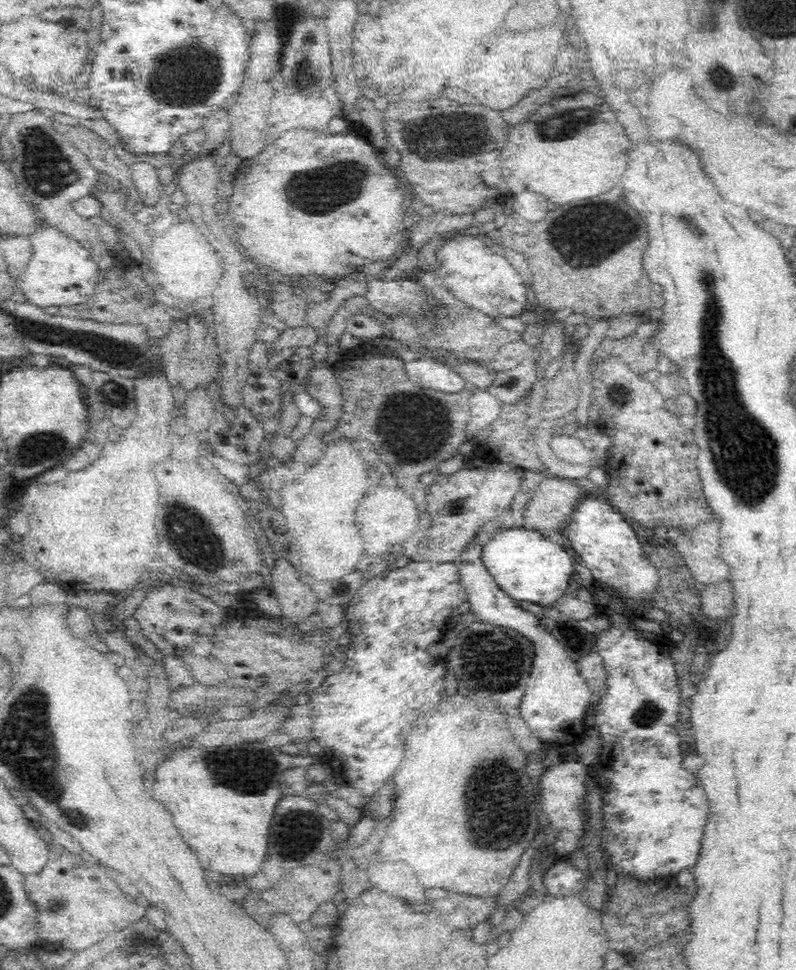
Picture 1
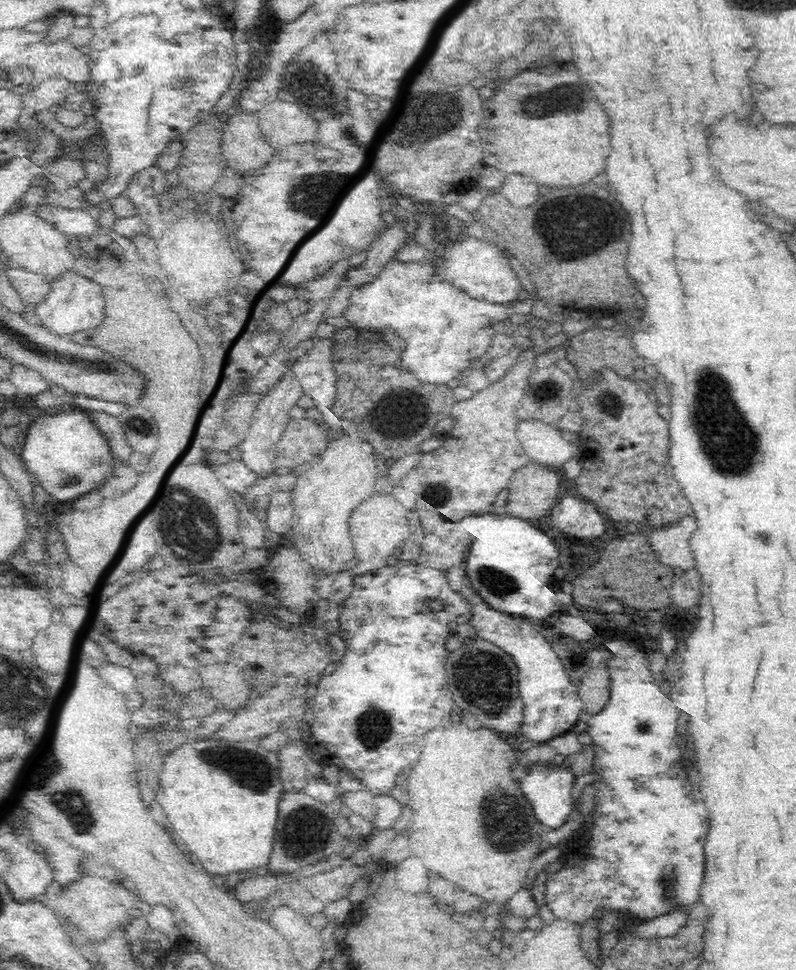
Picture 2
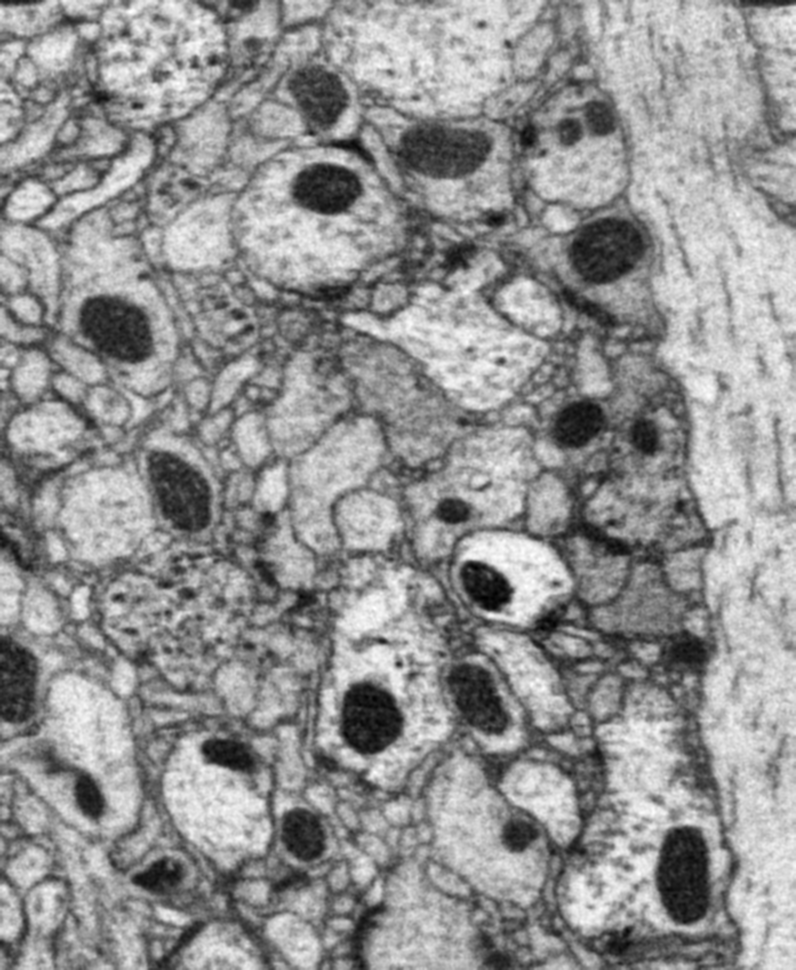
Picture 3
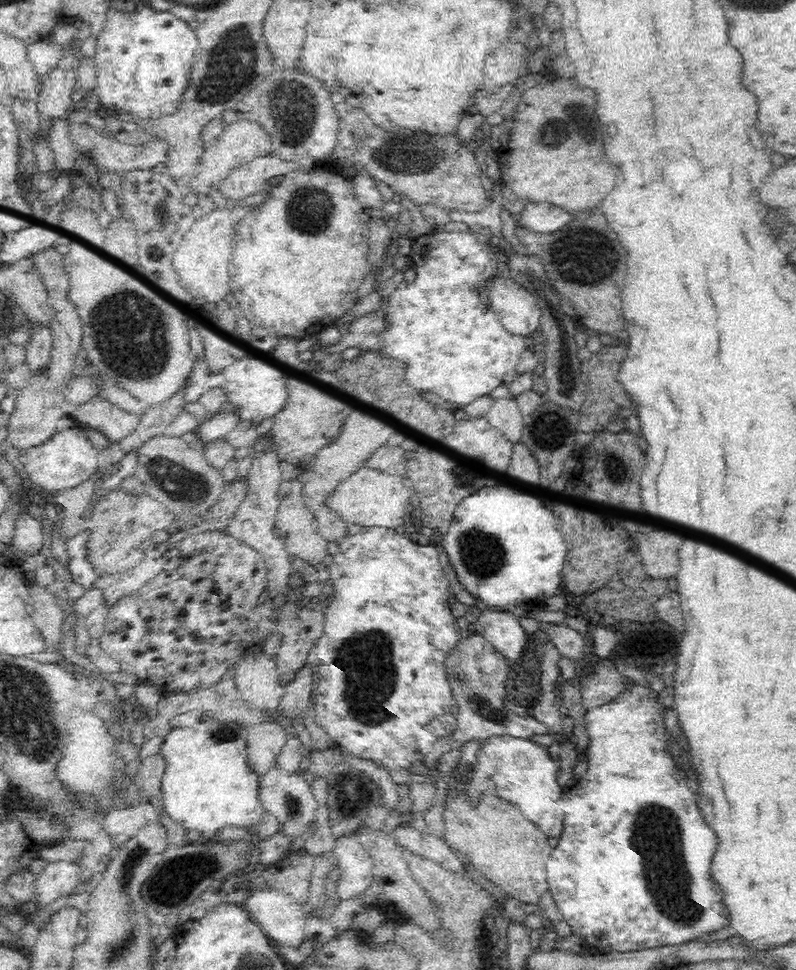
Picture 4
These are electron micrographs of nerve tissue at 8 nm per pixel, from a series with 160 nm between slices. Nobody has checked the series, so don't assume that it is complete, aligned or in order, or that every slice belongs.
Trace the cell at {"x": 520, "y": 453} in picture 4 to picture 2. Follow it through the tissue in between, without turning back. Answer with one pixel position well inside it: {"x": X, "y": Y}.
{"x": 534, "y": 491}

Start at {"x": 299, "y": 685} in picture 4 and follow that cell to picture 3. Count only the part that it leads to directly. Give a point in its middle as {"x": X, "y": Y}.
{"x": 290, "y": 773}

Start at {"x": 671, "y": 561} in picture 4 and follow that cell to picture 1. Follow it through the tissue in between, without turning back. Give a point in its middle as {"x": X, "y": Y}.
{"x": 699, "y": 549}

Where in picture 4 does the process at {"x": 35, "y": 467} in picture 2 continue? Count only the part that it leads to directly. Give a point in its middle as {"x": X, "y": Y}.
{"x": 66, "y": 461}

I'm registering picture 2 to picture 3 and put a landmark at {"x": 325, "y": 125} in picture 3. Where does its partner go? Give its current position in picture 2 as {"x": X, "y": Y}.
{"x": 322, "y": 135}

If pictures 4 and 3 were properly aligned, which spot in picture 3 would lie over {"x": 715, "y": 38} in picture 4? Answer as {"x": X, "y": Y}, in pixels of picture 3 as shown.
{"x": 723, "y": 30}

